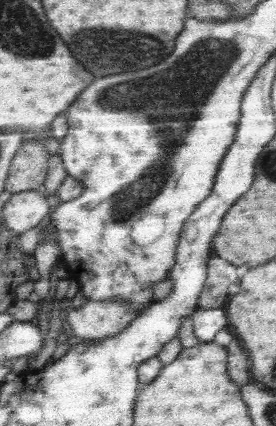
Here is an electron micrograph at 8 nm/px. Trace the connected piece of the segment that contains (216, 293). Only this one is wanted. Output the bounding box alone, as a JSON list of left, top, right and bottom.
[198,257,239,309]

